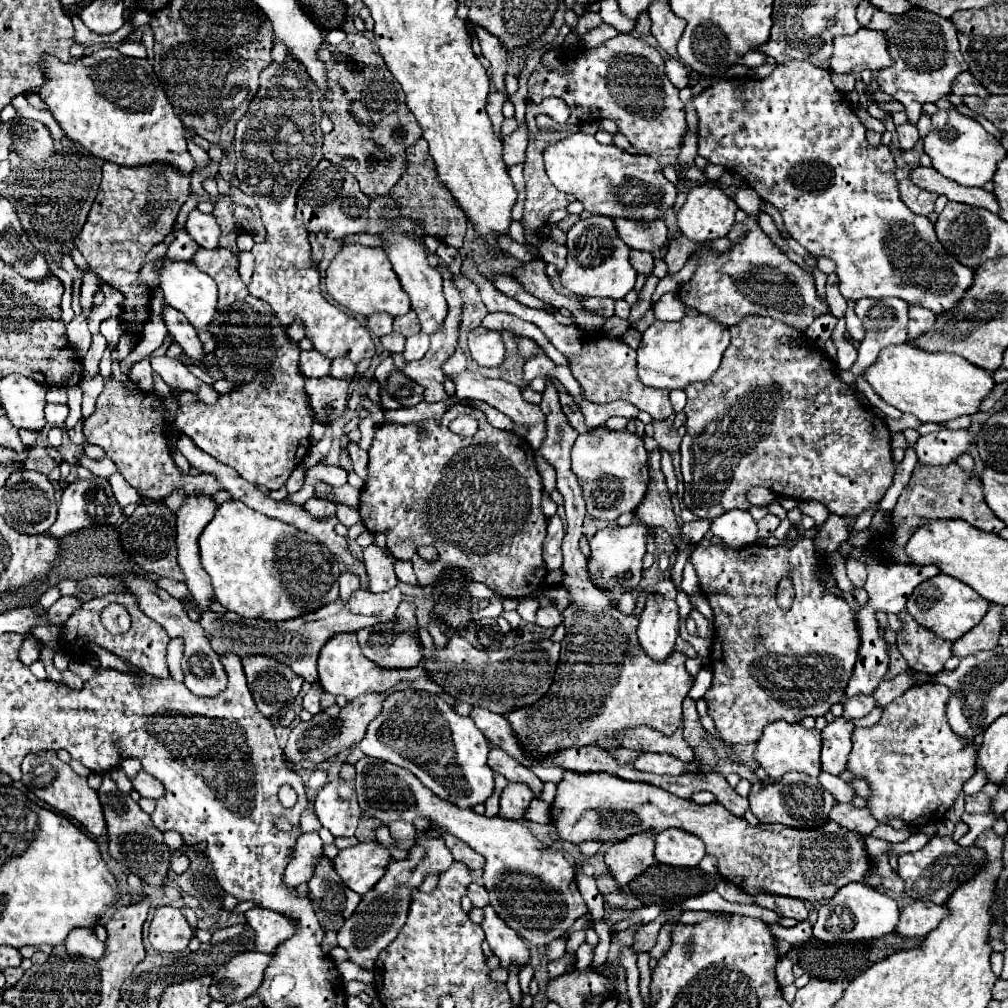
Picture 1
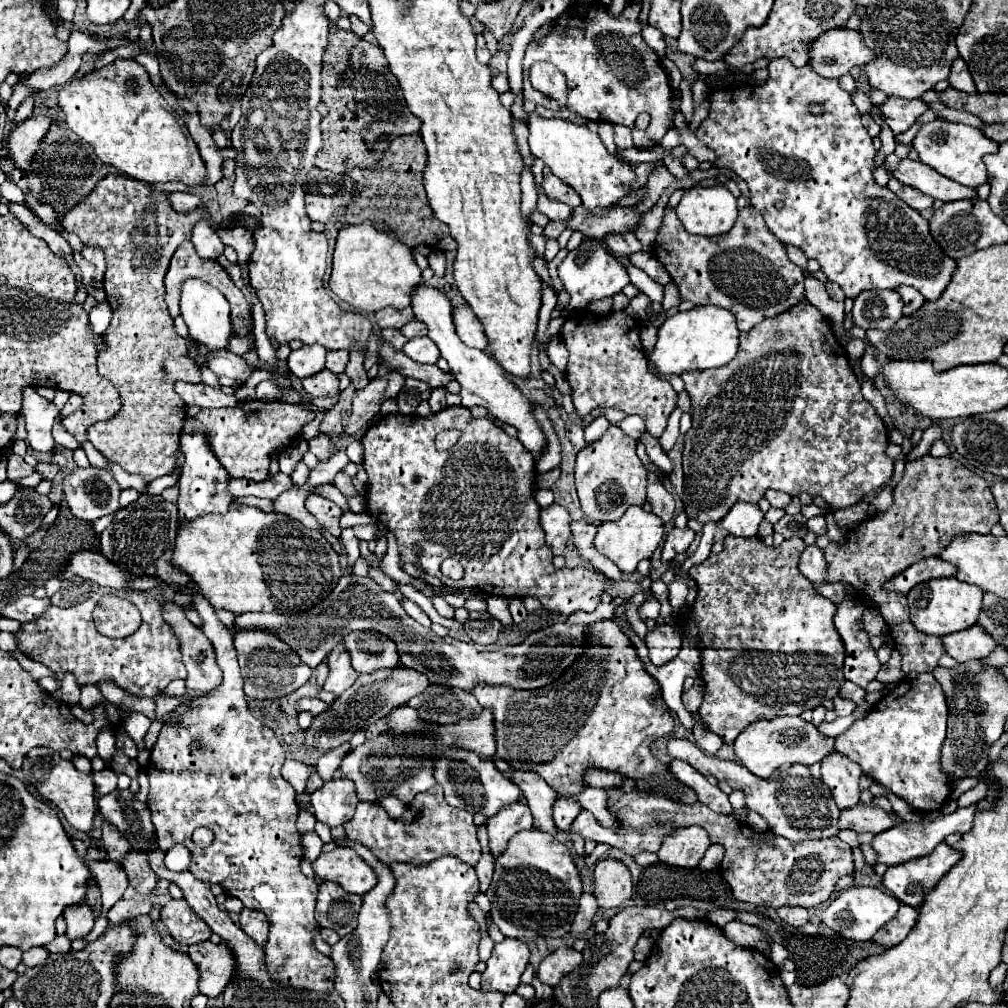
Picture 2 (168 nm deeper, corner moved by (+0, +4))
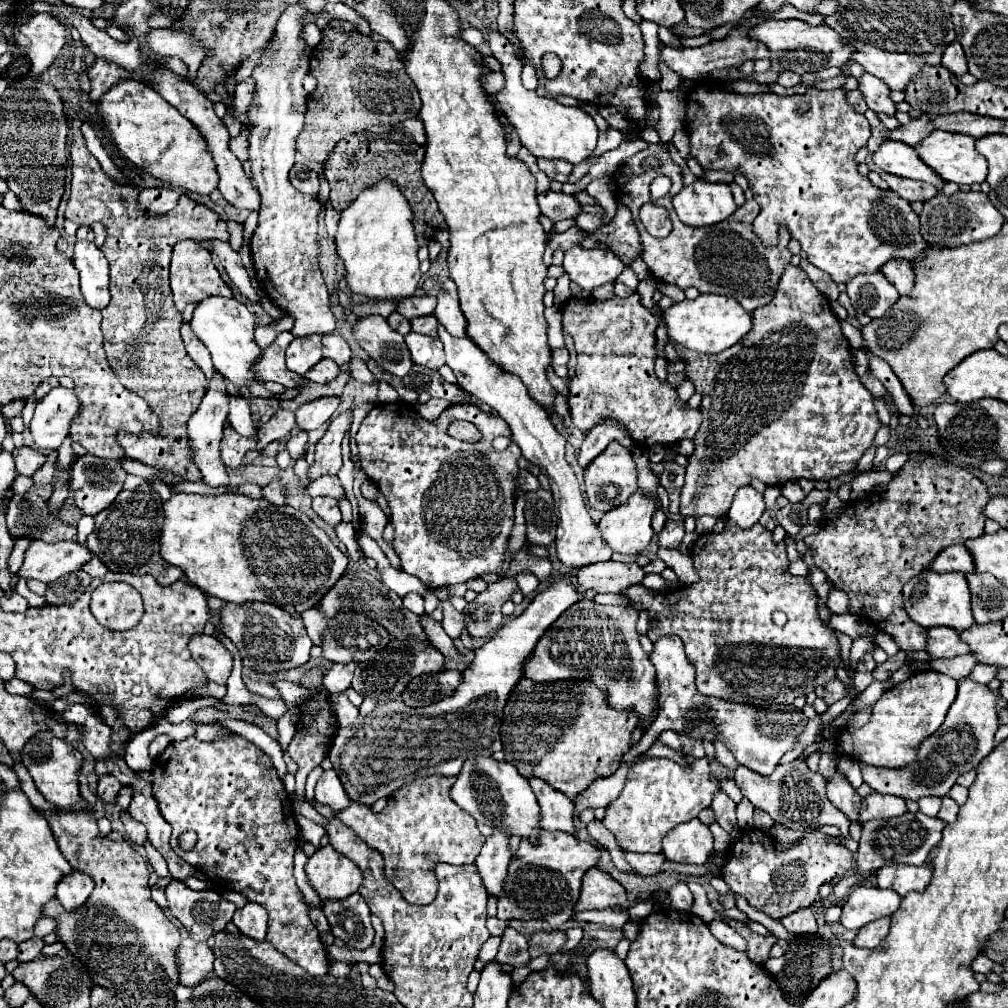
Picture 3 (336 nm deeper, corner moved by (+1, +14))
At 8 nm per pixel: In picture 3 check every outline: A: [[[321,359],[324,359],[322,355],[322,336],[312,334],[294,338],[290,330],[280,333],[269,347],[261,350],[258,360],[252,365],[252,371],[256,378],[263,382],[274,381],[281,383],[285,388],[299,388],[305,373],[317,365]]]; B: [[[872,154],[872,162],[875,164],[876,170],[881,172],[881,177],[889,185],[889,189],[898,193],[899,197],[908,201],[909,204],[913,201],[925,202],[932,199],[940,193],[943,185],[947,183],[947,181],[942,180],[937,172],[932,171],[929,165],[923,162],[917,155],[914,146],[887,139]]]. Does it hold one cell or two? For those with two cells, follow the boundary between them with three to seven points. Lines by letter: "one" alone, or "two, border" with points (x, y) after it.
A: two, border (293, 337), (285, 350), (285, 365), (302, 376)
B: two, border (881, 172), (923, 180), (934, 185), (939, 190)

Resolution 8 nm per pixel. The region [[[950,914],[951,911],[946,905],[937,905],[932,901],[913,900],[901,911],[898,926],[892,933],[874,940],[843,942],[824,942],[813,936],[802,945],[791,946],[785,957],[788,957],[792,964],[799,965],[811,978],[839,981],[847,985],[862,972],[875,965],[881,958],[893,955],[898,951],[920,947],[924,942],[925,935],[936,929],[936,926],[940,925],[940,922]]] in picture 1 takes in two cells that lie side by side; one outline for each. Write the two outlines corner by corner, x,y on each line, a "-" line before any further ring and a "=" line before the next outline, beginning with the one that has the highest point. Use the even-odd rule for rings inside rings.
913,900
901,911
895,931
902,937
922,937
936,929
936,926
950,914
951,911
946,905
=
892,931
892,933
874,940
863,941
824,942
820,941
820,939
815,939
813,936
806,943
802,943
802,945
791,946
785,957
788,957
792,961
792,964
799,965
811,978
839,981
847,985
853,979
856,979
858,975
861,975
862,972
875,965
881,958
893,955
893,953
898,951
920,947
922,942
924,942
924,938
925,936
902,937
896,931

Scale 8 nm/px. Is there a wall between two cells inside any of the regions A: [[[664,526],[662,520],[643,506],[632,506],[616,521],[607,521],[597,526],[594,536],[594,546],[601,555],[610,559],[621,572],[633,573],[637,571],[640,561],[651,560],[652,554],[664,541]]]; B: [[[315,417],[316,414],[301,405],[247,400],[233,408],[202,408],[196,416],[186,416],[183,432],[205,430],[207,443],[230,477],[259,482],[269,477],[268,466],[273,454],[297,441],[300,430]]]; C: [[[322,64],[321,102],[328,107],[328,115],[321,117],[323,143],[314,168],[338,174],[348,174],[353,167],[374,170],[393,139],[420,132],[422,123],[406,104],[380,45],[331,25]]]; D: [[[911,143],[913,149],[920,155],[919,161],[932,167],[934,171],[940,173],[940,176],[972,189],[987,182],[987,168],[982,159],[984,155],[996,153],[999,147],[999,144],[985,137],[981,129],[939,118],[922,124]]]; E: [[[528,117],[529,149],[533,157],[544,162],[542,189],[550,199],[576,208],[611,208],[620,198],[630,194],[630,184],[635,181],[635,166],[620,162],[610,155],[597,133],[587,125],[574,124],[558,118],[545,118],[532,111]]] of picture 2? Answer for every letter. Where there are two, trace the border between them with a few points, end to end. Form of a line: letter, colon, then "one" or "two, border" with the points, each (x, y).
A: one
B: one
C: one
D: one
E: two, border (547, 165), (553, 174), (574, 189), (582, 205)

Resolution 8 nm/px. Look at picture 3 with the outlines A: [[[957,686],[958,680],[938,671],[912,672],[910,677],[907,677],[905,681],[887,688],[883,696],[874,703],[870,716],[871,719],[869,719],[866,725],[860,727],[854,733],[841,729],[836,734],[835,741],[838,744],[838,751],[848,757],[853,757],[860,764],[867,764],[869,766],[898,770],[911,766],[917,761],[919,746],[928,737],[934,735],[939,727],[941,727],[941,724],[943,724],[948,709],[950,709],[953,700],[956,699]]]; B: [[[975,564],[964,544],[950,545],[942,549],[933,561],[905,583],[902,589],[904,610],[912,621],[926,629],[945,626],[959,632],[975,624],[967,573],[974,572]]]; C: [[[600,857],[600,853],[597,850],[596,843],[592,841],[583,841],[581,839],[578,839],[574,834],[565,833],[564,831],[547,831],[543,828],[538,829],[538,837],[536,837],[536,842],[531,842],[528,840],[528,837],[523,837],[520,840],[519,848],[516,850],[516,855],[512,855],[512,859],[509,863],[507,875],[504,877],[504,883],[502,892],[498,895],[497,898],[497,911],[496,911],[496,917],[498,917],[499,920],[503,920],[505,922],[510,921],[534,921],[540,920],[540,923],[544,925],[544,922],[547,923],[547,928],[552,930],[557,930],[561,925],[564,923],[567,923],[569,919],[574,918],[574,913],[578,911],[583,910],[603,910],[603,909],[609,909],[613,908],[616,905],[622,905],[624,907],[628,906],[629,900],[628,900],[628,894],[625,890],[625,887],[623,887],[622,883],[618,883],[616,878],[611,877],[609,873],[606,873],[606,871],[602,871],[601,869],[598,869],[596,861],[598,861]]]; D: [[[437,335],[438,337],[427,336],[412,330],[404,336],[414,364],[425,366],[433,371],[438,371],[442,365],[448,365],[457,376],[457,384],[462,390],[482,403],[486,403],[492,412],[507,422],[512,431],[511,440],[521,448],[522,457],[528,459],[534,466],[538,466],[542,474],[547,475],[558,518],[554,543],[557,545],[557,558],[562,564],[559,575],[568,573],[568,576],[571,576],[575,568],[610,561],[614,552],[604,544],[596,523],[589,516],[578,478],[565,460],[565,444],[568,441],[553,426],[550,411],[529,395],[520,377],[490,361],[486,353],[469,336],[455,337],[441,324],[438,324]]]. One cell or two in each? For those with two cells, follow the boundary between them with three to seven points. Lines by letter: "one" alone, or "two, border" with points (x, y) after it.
A: one
B: two, border (926, 570), (937, 572), (960, 571), (965, 574)
C: two, border (596, 866), (591, 866), (581, 877), (578, 898), (574, 904), (576, 911)
D: two, border (437, 338), (442, 342), (446, 364)

